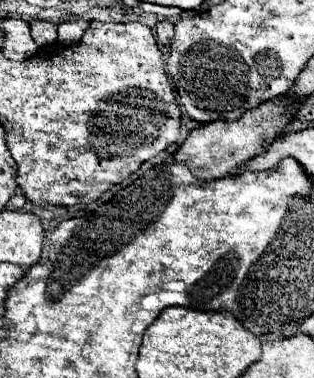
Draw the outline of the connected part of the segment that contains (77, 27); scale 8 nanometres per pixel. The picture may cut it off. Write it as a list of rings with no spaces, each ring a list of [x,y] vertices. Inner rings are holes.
[[[74,19],[74,21],[64,21],[58,25],[58,41],[62,45],[72,45],[72,43],[78,43],[82,33],[86,31],[88,27],[88,21],[84,19]]]

